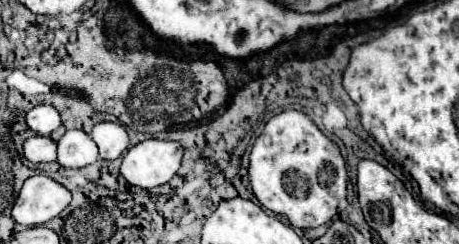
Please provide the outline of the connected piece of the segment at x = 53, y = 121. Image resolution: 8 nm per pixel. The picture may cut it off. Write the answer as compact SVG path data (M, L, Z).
M42 104L42 106L36 106L32 108L28 114L26 114L26 124L30 130L34 130L36 134L40 136L50 136L62 122L60 122L60 114L54 106L48 106L48 104Z

